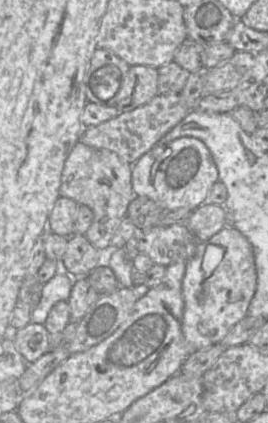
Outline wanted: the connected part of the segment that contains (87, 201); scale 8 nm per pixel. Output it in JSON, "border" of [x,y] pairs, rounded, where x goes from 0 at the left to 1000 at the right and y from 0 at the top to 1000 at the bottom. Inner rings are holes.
{"border":[[[302,333],[284,338],[243,381],[224,463],[272,470],[343,496],[351,515],[317,560],[366,591],[399,593],[429,544],[474,511],[478,487],[504,463],[493,392],[425,359],[336,348]]]}

